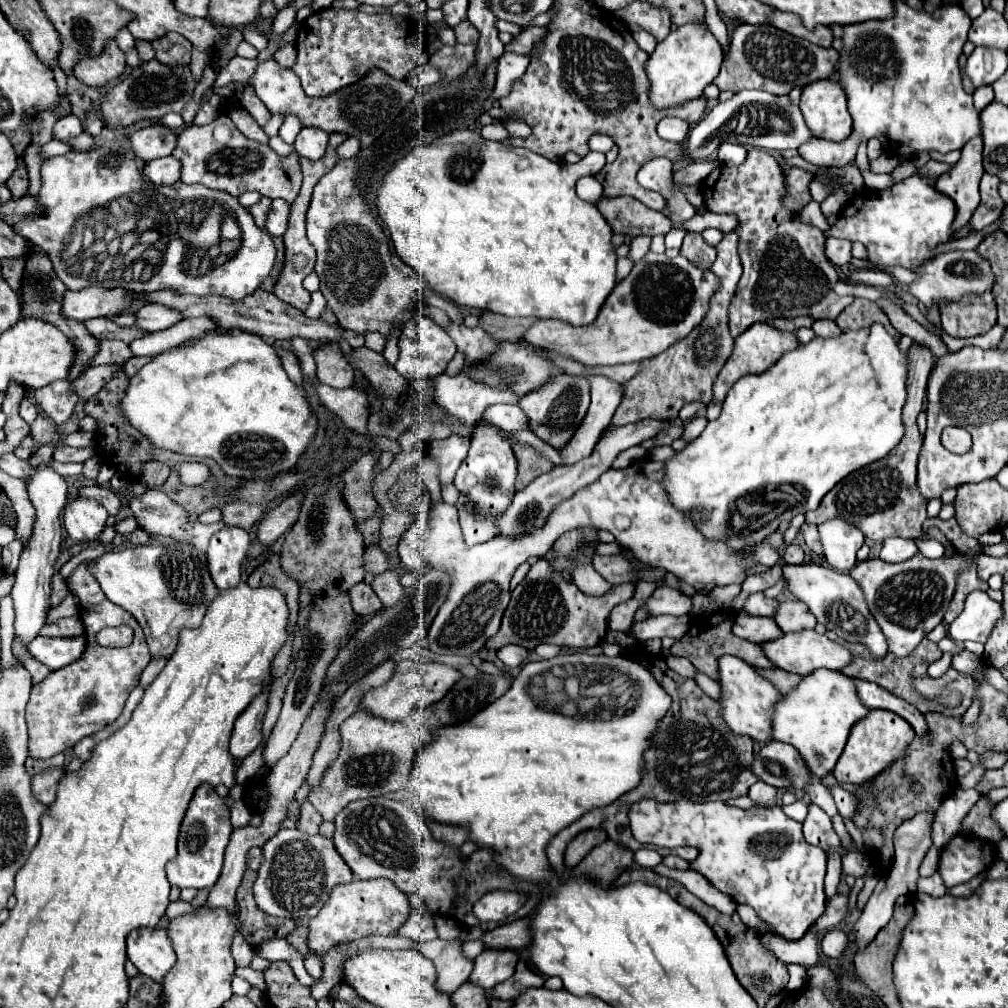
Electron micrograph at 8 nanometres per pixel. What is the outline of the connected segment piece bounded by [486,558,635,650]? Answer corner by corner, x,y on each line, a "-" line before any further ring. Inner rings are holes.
540,558
536,564
532,564
526,578
514,588
512,600
502,618
502,626
492,638
488,638
486,648
498,650
506,644
518,644
526,646
526,650
534,650
542,642
558,646
574,646
574,648
596,646
606,636
606,618
610,610
616,604
630,600
634,596
634,590
633,584
625,583
613,586
602,596
582,594
576,588
576,584
564,582
560,574
552,570
550,562
-
560,614
564,614
564,618
560,618

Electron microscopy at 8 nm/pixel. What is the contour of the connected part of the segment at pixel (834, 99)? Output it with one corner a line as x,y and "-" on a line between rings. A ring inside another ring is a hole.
838,80
812,82
802,90
800,110
816,138
840,142
852,132
846,94

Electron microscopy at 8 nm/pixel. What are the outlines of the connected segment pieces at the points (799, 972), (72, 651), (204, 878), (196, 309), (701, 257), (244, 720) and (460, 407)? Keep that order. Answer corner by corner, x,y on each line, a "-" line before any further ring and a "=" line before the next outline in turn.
788,964
786,966
788,968
788,974
790,974
790,982
788,982
788,990
790,992
796,992
796,990
800,990
802,986
804,986
804,978
806,978
806,970
802,968
802,966
798,966
798,964
=
38,636
30,642
28,652
46,664
50,670
64,668
72,662
76,662
86,650
86,638
46,638
=
200,786
194,792
194,798
188,806
188,812
182,820
180,836
178,836
178,856
166,864
166,876
172,886
178,888
212,888
222,872
224,850
232,834
230,810
224,800
214,792
212,786
=
160,290
160,292
140,292
140,294
132,294
134,300
140,302
154,302
154,304
162,304
168,306
172,310
180,310
180,314
184,314
184,318
198,318
198,316
208,316
208,318
216,318
218,328
230,330
230,328
240,328
244,332
252,332
258,334
266,340
288,340
292,336
302,336
306,340
330,340
330,342
340,342
346,340
352,348
360,348
364,346
364,336
356,334
356,332
348,332
348,330
340,330
338,326
328,324
322,318
308,318
302,310
296,310
294,306
284,304
280,298
276,298
272,292
264,292
264,290
256,290
254,294
246,296
240,302
232,302
228,298
222,296
190,296
190,294
178,294
172,290
=
696,232
686,234
680,254
686,256
690,262
694,262
700,268
710,268
710,264
716,260
716,248
708,246
702,234
696,234
=
264,690
234,724
230,738
230,754
234,760
244,760
250,756
262,742
262,716
266,712
266,692
=
440,374
432,380
434,400
446,412
454,414
468,426
474,426
482,410
490,404
516,404
518,398
508,390
494,390
480,382
474,382
466,374
448,376

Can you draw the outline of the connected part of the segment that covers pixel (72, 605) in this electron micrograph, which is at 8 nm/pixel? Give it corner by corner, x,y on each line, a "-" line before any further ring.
68,590
68,596
64,598
64,602
58,608
52,608
48,612
48,622
54,622
64,616
76,616
76,614
78,614
78,596
72,590

